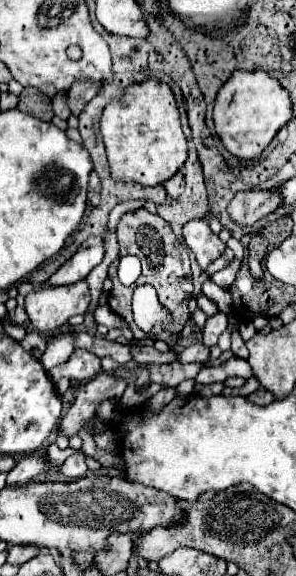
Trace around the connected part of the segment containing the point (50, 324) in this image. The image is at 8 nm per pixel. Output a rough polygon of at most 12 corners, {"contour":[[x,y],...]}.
{"contour":[[87,281],[25,297],[33,329],[53,333],[85,313]]}

